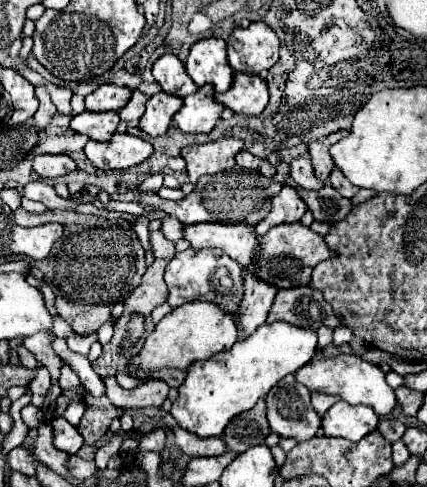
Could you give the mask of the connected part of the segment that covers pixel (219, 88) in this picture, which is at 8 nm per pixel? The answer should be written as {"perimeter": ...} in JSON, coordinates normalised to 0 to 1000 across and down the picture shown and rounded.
{"perimeter":[[[471,80],[461,84],[433,125],[438,150],[457,175],[494,170],[508,191],[527,191],[546,166],[546,142],[532,129],[527,84],[522,80]]]}

